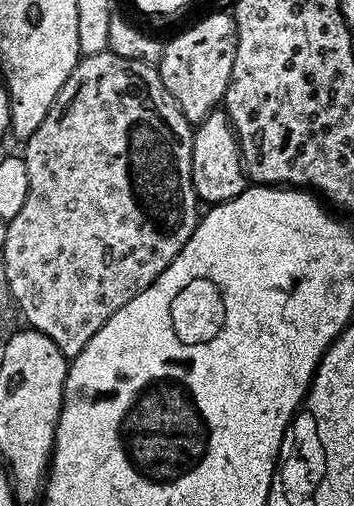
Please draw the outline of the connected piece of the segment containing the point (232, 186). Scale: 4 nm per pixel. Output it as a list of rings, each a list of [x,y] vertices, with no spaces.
[[[225,108],[214,109],[204,120],[197,122],[194,129],[192,187],[199,202],[210,207],[236,199],[248,187],[246,170],[242,167],[242,153],[238,150],[238,136],[234,134]]]

